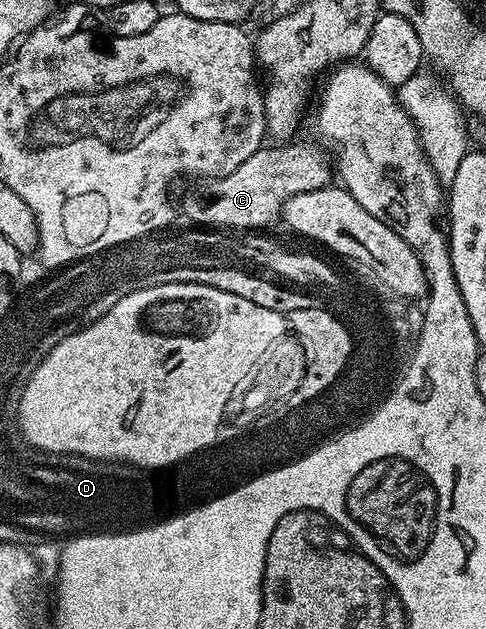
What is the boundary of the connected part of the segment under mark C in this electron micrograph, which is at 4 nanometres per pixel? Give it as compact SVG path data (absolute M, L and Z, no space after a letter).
M265 144L253 152L220 183L215 202L203 208L193 204L189 214L201 220L224 222L232 231L255 232L260 229L258 226L267 226L282 215L288 198L332 185L333 162L328 155L326 158L311 146L287 145L291 144Z

